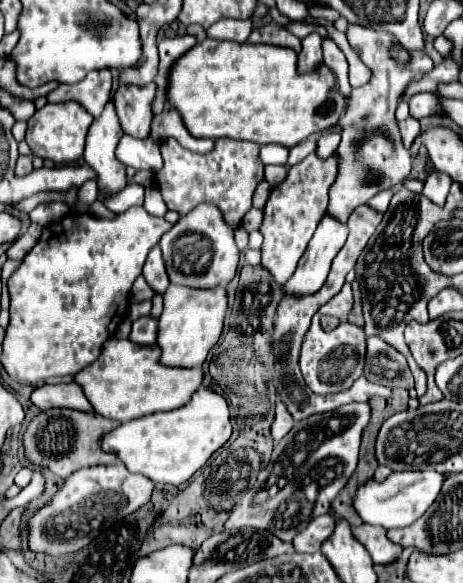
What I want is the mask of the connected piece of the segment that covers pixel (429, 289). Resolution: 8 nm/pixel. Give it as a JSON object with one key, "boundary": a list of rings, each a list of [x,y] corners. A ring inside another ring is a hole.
{"boundary":[[[409,189],[395,191],[389,209],[383,215],[377,231],[369,239],[365,253],[361,253],[357,261],[357,281],[363,293],[363,313],[365,313],[365,333],[367,337],[381,337],[385,343],[395,347],[405,355],[409,369],[415,377],[417,397],[421,397],[427,389],[425,371],[415,363],[411,351],[403,339],[403,331],[409,321],[415,317],[427,317],[427,303],[443,289],[443,277],[431,273],[427,263],[423,261],[421,241],[433,229],[433,225],[447,217],[445,207],[437,207],[425,195],[413,193]]]}

